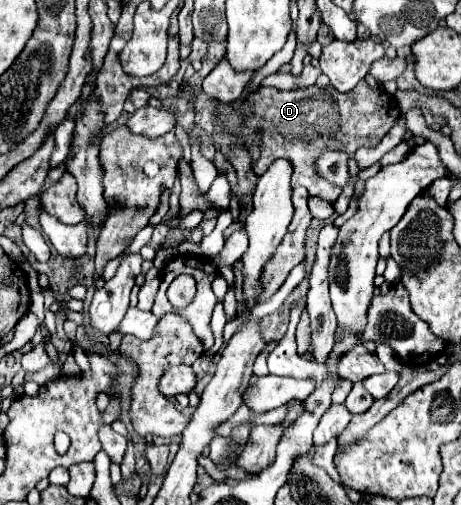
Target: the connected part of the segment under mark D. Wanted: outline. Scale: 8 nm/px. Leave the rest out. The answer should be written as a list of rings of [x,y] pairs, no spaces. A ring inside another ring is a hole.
[[[362,79],[352,91],[340,93],[332,85],[320,89],[318,85],[310,85],[306,89],[294,89],[294,91],[278,91],[274,87],[260,87],[256,95],[248,97],[248,103],[252,107],[252,115],[244,121],[242,113],[234,115],[228,111],[226,105],[220,107],[220,119],[226,121],[226,129],[232,131],[234,127],[240,127],[240,137],[246,141],[246,135],[254,129],[262,129],[262,147],[260,147],[260,159],[254,165],[254,173],[262,175],[264,169],[274,159],[288,159],[292,165],[292,187],[306,187],[312,197],[322,197],[328,203],[334,203],[338,195],[342,193],[340,187],[334,183],[328,183],[324,177],[316,173],[316,159],[320,157],[320,151],[324,147],[332,149],[344,149],[346,153],[352,153],[358,147],[374,147],[382,141],[382,137],[392,129],[392,125],[400,119],[402,111],[396,103],[396,99],[386,93],[378,93],[370,89],[370,85]]]

